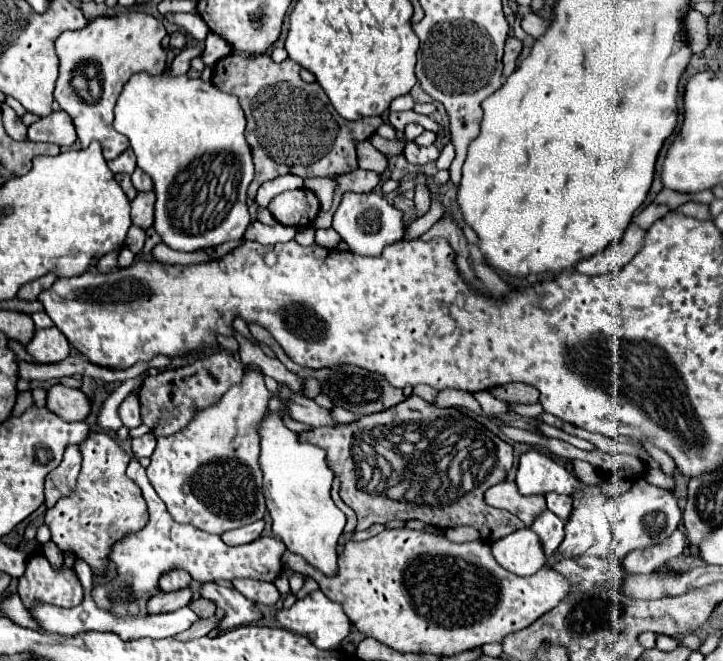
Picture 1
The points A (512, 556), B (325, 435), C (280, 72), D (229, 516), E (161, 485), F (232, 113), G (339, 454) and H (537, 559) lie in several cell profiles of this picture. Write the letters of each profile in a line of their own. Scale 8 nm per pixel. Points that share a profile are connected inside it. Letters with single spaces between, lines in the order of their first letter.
A H
B G
C
D E
F

